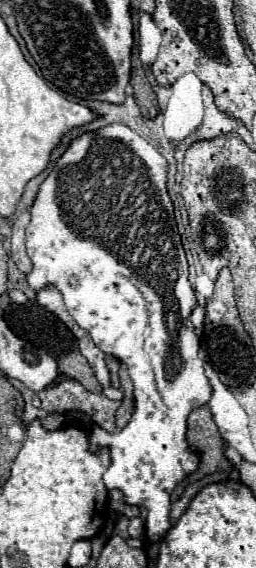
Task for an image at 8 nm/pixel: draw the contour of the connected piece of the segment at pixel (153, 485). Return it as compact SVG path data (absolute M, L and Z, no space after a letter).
M107 124L103 128L97 128L93 132L83 132L81 136L73 138L71 144L67 146L67 150L55 160L55 166L51 170L51 174L43 180L43 184L39 186L37 198L31 206L31 222L27 226L27 254L33 262L33 272L27 274L27 282L33 290L41 290L45 286L55 286L65 300L67 312L73 316L73 320L89 332L89 336L93 338L93 342L105 352L115 356L119 362L127 364L129 368L129 376L133 380L135 386L135 410L133 416L129 420L129 424L121 430L121 432L113 432L111 434L111 444L109 444L109 454L111 454L111 466L107 468L107 472L103 474L103 482L107 486L107 490L121 490L125 494L127 504L135 504L135 506L143 506L147 508L149 516L145 520L145 530L147 530L147 538L151 542L161 540L167 530L171 528L169 524L169 512L171 512L171 492L177 486L177 482L181 482L185 476L189 476L193 470L197 470L199 466L199 454L189 452L187 448L187 440L185 440L185 432L187 432L187 416L189 412L193 412L193 408L201 408L211 400L211 386L209 380L205 376L205 368L203 368L203 360L199 358L199 336L195 334L195 326L191 322L191 312L197 306L197 298L195 292L187 280L187 258L183 252L183 244L177 232L177 224L175 224L175 216L173 216L173 202L167 194L167 160L149 144L145 142L139 134L135 134L131 128L123 126L123 124Z

